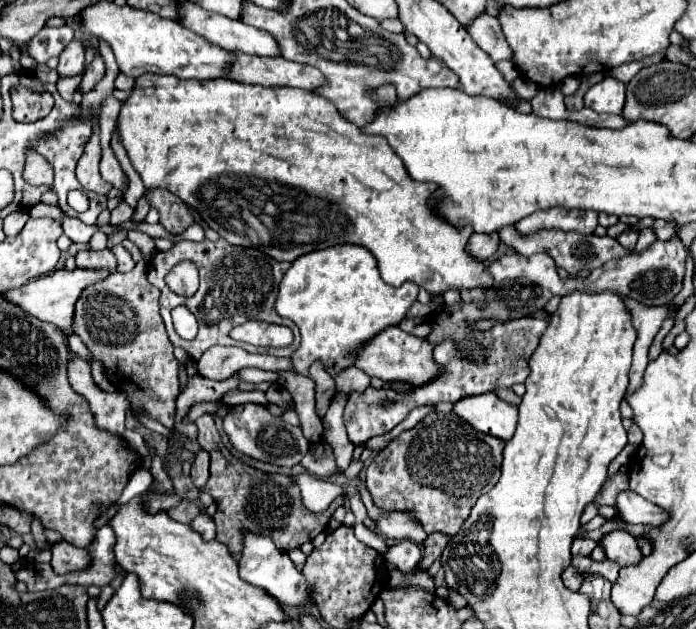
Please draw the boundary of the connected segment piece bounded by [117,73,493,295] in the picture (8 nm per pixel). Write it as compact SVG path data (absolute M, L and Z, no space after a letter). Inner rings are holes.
M145 73L136 79L131 97L121 107L121 113L117 119L117 129L119 127L121 127L121 143L127 149L127 157L131 161L131 165L143 179L145 189L149 191L149 189L161 187L161 189L173 191L173 195L177 195L185 205L193 207L201 215L201 219L231 245L255 247L255 249L259 247L265 255L269 255L277 261L295 261L297 257L301 257L305 253L349 243L349 245L361 245L377 257L381 279L385 283L389 283L391 287L399 287L405 281L413 281L417 287L425 289L431 295L443 295L449 289L461 291L461 289L475 289L475 287L481 287L481 289L493 287L493 277L487 271L487 265L483 265L483 261L471 257L465 249L473 229L469 229L469 227L457 229L457 227L449 225L435 211L435 205L431 203L431 195L437 191L437 185L413 181L409 177L407 169L403 169L403 161L387 145L385 137L367 135L351 121L345 121L345 117L341 117L341 113L337 113L337 107L317 93L303 91L303 89L289 89L289 87L269 89L269 87L245 85L245 83L237 83L237 81L229 81L229 79L215 79L215 81L201 81L201 83L199 81L181 81L174 75ZM277 197L281 197L279 203L275 201Z

